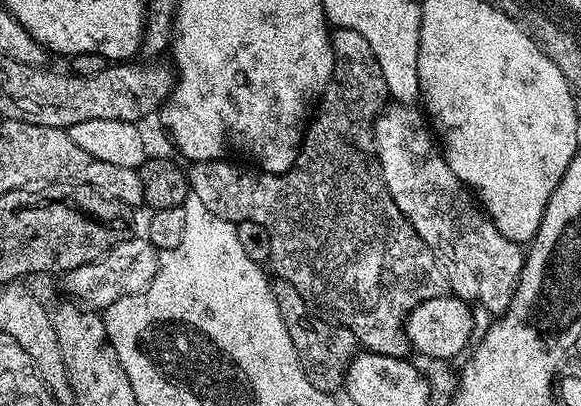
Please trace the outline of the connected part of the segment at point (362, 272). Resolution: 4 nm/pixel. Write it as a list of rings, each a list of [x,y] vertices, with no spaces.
[[[336,28],[331,36],[336,57],[332,79],[307,123],[294,165],[281,174],[271,174],[263,168],[247,170],[229,160],[194,162],[186,170],[188,186],[190,193],[205,204],[209,214],[222,216],[227,222],[262,224],[262,228],[270,232],[271,273],[276,273],[279,281],[294,284],[309,307],[323,312],[335,325],[345,326],[365,351],[408,358],[408,313],[426,300],[445,297],[450,290],[448,277],[434,252],[402,216],[398,204],[394,204],[384,186],[383,177],[374,169],[370,158],[368,163],[360,147],[360,141],[363,138],[365,141],[389,97],[382,68],[370,44],[363,36],[358,36],[358,32]]]

